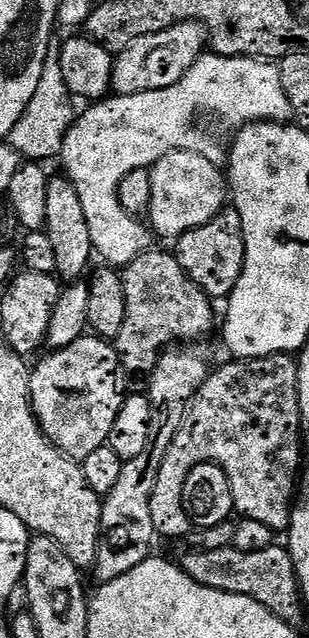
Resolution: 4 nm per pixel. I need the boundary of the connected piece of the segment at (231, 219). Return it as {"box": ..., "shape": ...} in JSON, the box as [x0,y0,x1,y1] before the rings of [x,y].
{"box":[175,208,245,300],"shape":[[[232,208],[220,210],[207,224],[199,228],[191,228],[179,239],[176,239],[175,257],[177,263],[187,272],[187,276],[210,300],[228,299],[229,294],[239,284],[239,276],[243,276],[245,263],[245,237],[243,236],[243,220],[239,220],[239,212]]]}

